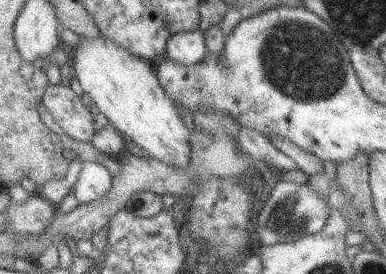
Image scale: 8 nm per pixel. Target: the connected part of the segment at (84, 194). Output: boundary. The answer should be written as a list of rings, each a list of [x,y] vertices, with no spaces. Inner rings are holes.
[[[83,162],[83,170],[78,176],[73,193],[80,204],[88,204],[106,197],[113,188],[115,171],[110,172],[104,165]]]

